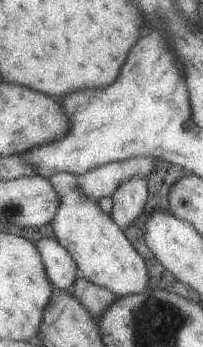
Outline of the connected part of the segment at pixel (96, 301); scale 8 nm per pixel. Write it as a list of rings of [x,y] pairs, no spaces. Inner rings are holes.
[[[80,275],[75,279],[73,293],[77,299],[81,301],[91,311],[91,315],[96,320],[101,318],[101,315],[107,311],[107,307],[111,307],[118,298],[111,289],[101,287],[93,281]]]

